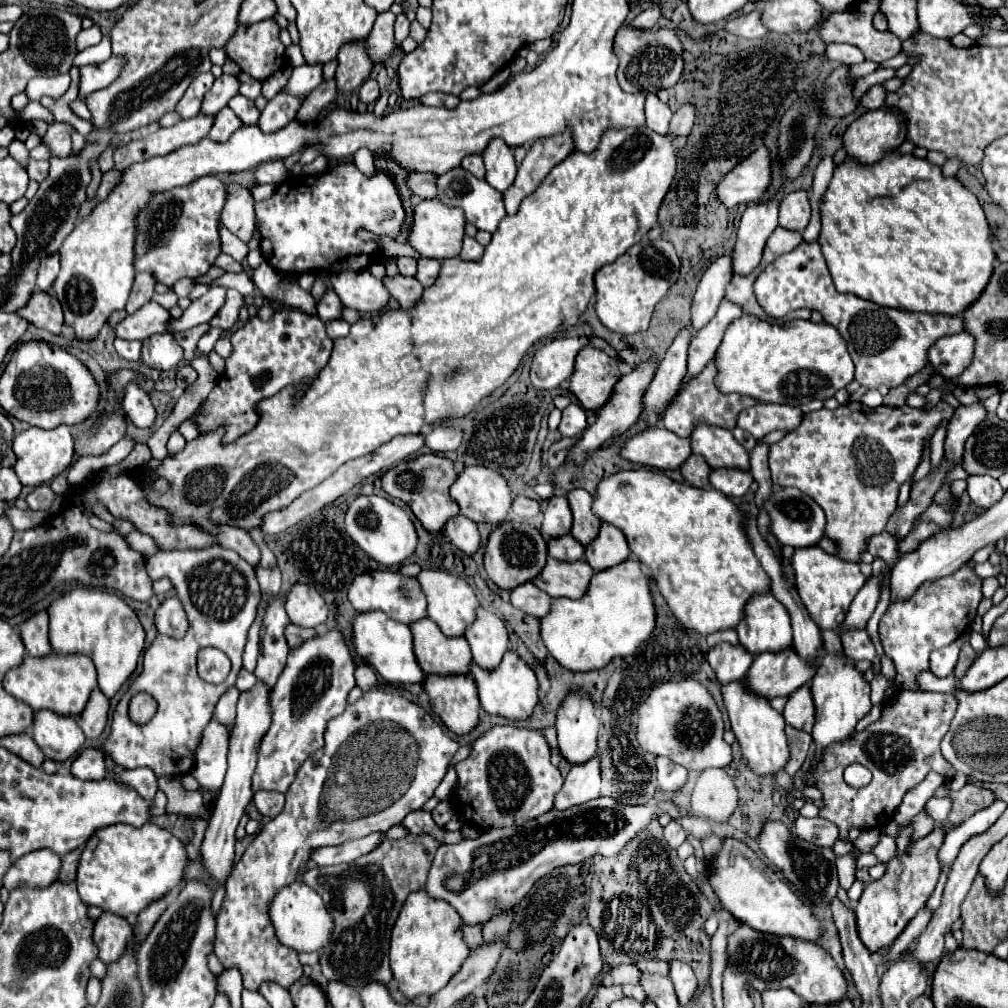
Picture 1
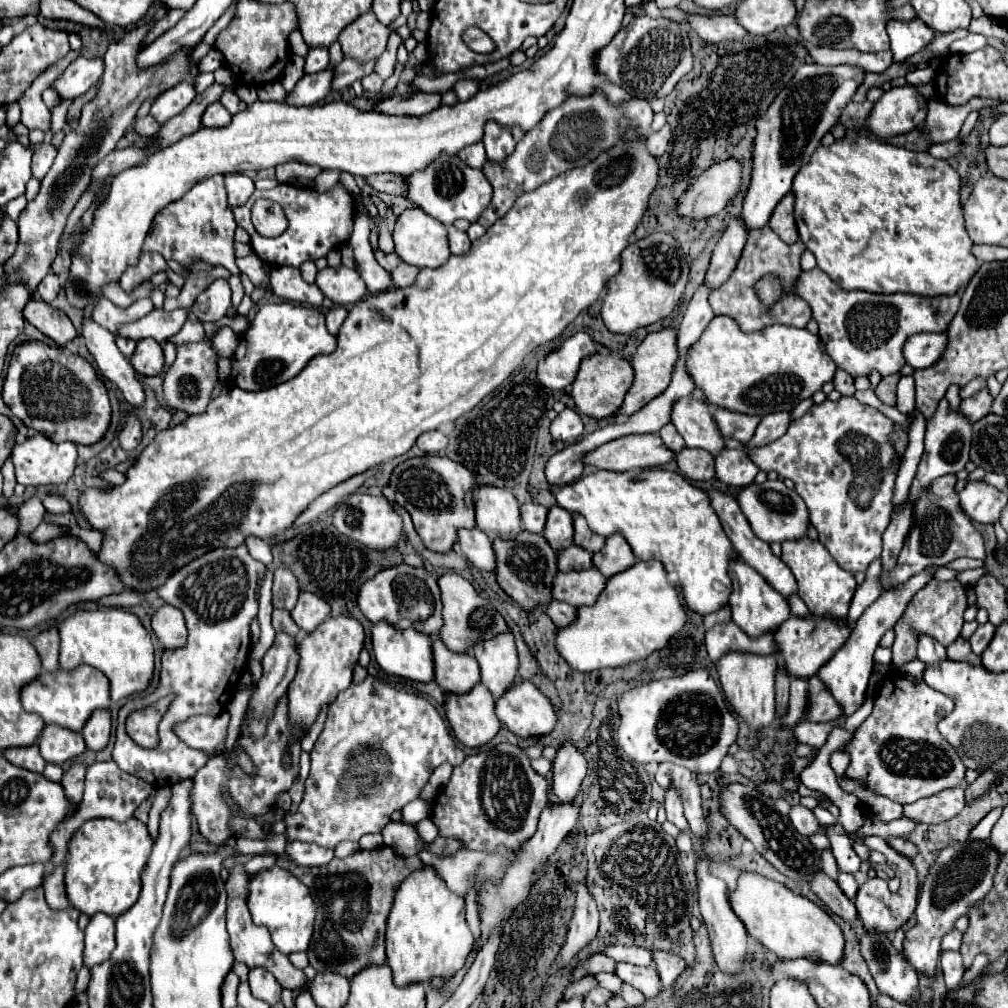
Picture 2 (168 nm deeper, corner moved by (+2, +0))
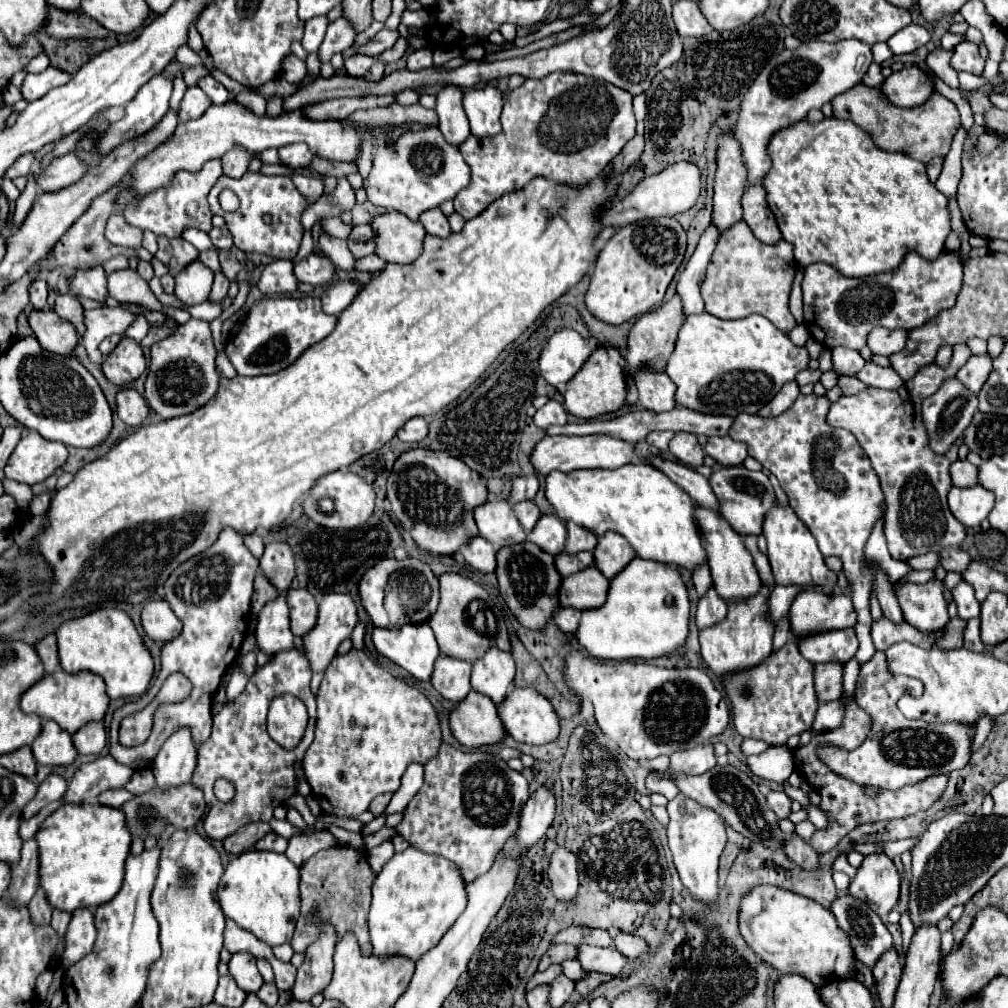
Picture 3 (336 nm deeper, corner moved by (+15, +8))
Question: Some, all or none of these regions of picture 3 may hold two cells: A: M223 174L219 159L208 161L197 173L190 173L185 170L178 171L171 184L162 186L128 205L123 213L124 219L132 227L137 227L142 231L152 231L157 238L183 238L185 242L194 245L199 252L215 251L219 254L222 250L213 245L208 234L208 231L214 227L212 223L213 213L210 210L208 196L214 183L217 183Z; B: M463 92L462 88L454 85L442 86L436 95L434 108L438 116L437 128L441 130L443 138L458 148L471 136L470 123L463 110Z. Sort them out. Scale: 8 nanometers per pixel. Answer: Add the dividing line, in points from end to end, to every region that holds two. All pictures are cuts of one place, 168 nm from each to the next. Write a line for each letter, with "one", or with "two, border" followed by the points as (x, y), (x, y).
A: two, border (207, 232), (190, 227), (182, 234), (182, 237)
B: one

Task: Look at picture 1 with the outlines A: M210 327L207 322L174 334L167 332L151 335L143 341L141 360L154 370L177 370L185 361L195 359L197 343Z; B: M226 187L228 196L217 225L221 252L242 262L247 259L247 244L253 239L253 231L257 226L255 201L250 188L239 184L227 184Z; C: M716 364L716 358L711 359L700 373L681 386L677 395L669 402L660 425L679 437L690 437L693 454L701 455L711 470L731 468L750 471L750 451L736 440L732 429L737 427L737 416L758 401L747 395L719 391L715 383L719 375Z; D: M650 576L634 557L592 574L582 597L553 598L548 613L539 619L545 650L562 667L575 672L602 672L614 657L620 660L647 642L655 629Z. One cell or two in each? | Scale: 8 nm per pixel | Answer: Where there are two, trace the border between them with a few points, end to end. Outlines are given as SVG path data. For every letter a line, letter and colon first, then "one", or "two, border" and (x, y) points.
A: two, border (174, 334), (173, 337), (183, 350), (185, 360)
B: two, border (220, 221), (234, 234), (247, 243)
C: two, border (731, 430), (722, 426), (699, 423), (689, 434), (690, 436)
D: one

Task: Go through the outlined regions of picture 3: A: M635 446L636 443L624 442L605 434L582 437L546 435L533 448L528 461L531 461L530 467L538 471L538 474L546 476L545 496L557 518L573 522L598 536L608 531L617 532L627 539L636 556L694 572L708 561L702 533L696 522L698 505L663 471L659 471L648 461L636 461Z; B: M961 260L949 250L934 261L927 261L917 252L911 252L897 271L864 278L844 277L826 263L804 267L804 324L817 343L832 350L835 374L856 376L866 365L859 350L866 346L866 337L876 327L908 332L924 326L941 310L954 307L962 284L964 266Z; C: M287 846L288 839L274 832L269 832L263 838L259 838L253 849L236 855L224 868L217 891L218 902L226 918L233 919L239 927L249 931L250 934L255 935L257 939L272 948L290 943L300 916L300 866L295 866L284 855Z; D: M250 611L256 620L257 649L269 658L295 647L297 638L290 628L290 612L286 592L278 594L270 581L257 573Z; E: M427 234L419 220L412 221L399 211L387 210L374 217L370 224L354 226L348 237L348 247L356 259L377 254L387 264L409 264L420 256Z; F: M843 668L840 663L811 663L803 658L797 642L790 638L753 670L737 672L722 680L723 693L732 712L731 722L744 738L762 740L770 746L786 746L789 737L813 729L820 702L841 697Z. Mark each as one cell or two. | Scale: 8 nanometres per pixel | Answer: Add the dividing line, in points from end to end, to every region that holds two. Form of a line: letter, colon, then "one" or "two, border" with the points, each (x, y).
A: two, border (635, 460), (611, 469), (577, 468), (566, 472), (554, 469), (546, 476)
B: two, border (831, 349), (840, 345), (858, 351)
C: two, border (254, 848), (273, 850), (283, 854)
D: two, border (278, 594), (271, 601), (267, 602), (255, 617)
E: two, border (371, 224), (374, 239), (375, 253)
F: two, border (814, 664), (812, 671), (813, 687), (819, 702)

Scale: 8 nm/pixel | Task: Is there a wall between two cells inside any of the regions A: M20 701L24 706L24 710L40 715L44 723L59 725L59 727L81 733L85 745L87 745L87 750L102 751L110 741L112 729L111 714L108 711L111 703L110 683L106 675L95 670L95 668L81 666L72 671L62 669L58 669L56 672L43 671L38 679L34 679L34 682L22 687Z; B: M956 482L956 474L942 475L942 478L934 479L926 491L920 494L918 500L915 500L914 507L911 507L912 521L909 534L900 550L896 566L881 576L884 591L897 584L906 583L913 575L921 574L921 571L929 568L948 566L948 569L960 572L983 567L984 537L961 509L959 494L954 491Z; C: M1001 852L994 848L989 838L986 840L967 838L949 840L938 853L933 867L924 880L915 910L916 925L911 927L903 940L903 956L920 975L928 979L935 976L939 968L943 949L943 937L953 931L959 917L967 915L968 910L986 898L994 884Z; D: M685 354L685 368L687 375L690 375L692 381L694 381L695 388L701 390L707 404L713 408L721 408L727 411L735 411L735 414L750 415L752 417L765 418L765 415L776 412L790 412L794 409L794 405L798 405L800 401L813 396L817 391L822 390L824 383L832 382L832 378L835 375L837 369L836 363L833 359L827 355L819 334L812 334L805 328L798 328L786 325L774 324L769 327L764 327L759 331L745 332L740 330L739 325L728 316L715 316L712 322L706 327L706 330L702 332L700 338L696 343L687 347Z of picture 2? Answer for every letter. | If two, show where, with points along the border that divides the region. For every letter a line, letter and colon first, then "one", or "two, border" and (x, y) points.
A: two, border (107, 710), (99, 709), (84, 724), (81, 732)
B: two, border (982, 560), (980, 558), (958, 557), (948, 566)
C: one
D: one

